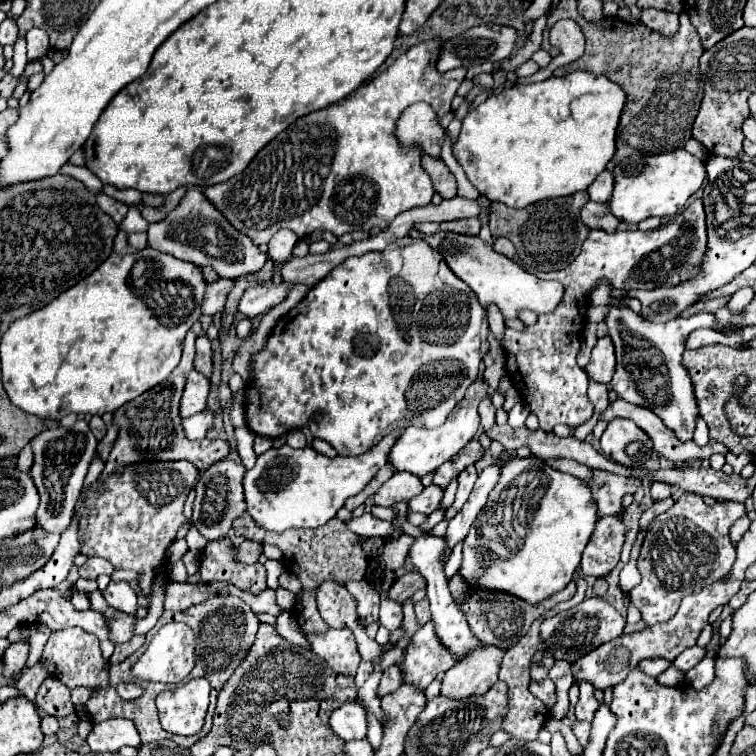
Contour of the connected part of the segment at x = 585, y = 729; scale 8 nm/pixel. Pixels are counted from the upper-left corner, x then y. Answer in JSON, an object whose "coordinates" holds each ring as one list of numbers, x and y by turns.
{"coordinates":[[565,720,565,724,567,724,567,726,571,726,571,730,573,730,573,734,577,736,577,740,579,740,581,748,585,748,585,746,589,744,589,734,591,734,591,724,587,724,587,722,579,722,579,720,575,720,573,724,569,724,569,720]]}

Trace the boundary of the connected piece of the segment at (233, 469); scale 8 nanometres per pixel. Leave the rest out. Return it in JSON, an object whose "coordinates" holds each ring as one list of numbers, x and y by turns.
{"coordinates":[[221,460,217,464,213,464,211,468,207,468,203,472,201,480,197,482,197,496,195,496,195,502,193,502,191,524,209,542,227,538,227,534,231,530,231,522,245,512,245,498,243,498,243,486,241,486,243,474,245,474,245,466,241,462]]}

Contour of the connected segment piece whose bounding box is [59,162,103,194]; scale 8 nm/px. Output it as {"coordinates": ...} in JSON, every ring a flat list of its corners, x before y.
{"coordinates":[[67,162,59,172,79,180,94,194,102,191,103,183,86,166,76,166]]}

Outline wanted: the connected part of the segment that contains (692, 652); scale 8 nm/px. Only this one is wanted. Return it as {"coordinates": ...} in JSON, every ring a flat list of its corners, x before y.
{"coordinates":[[701,646,687,648,681,656,677,656,677,658,673,660,673,666,681,668,683,672,687,672,687,670,691,670,693,666,697,666,697,664,705,658,705,654,707,654,707,650,705,650,705,648,701,648]]}

